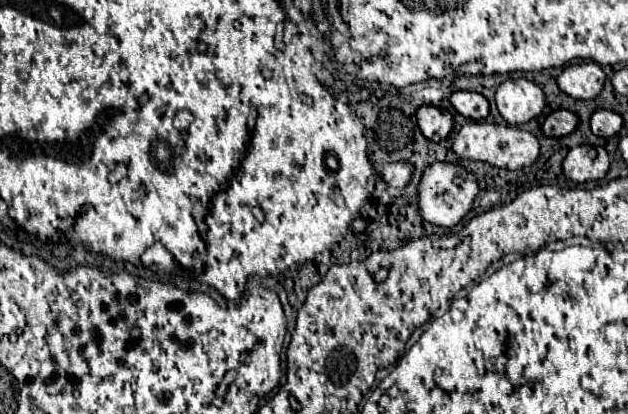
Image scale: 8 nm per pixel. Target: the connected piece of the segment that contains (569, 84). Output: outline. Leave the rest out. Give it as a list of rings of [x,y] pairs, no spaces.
[[[591,61],[567,67],[557,79],[559,89],[573,99],[595,99],[601,93],[603,83],[603,69]]]

